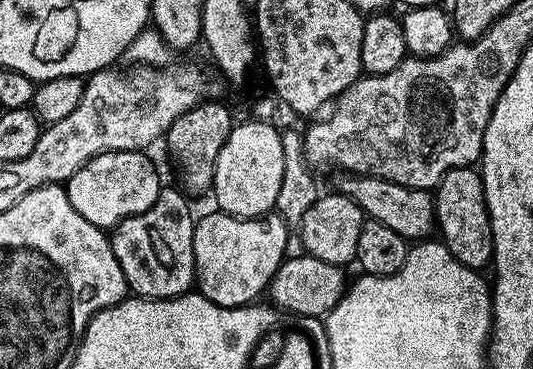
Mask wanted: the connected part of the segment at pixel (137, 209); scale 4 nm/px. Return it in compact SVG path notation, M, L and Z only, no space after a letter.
M111 151L86 161L67 181L70 205L90 225L101 229L115 229L123 219L146 213L146 209L160 200L162 190L160 175L146 156L144 151Z

